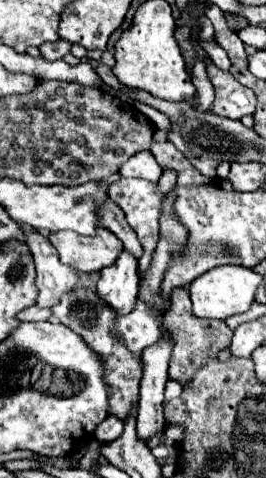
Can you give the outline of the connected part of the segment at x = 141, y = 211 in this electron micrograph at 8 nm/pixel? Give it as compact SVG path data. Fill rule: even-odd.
M121 179L109 185L109 197L123 209L127 223L135 229L145 249L139 259L139 273L143 273L159 241L159 211L163 193L159 193L153 183L143 179Z

